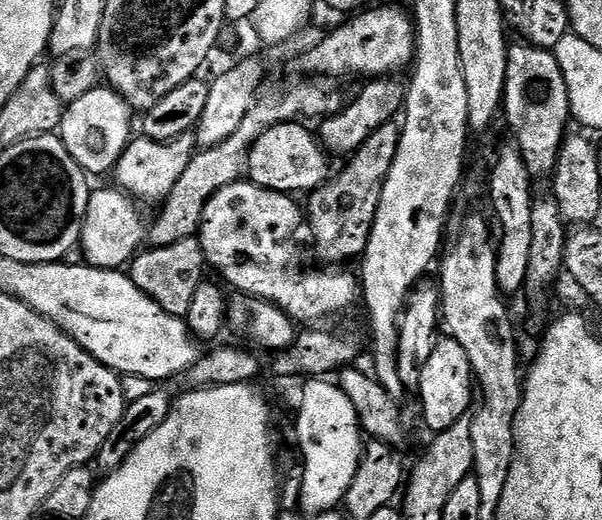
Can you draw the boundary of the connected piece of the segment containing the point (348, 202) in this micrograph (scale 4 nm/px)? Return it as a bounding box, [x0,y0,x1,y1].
[307,122,401,265]

